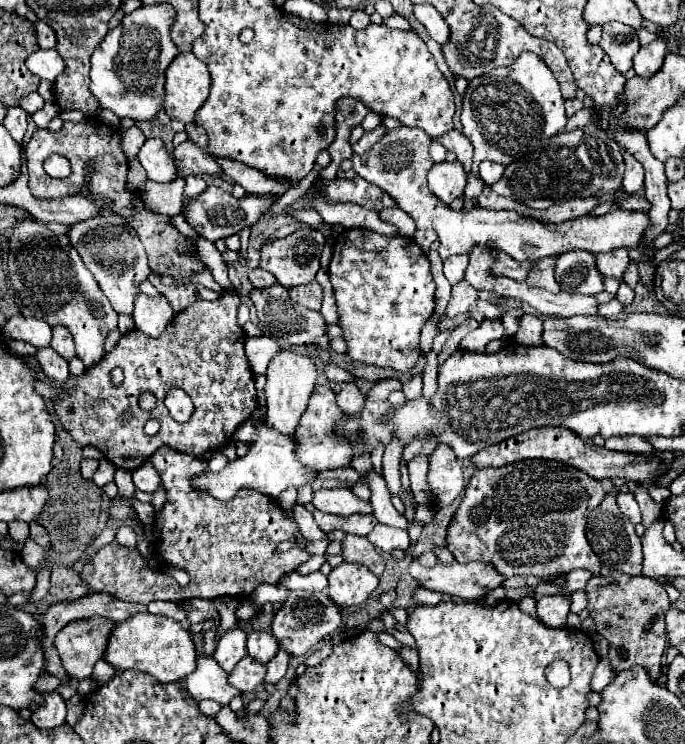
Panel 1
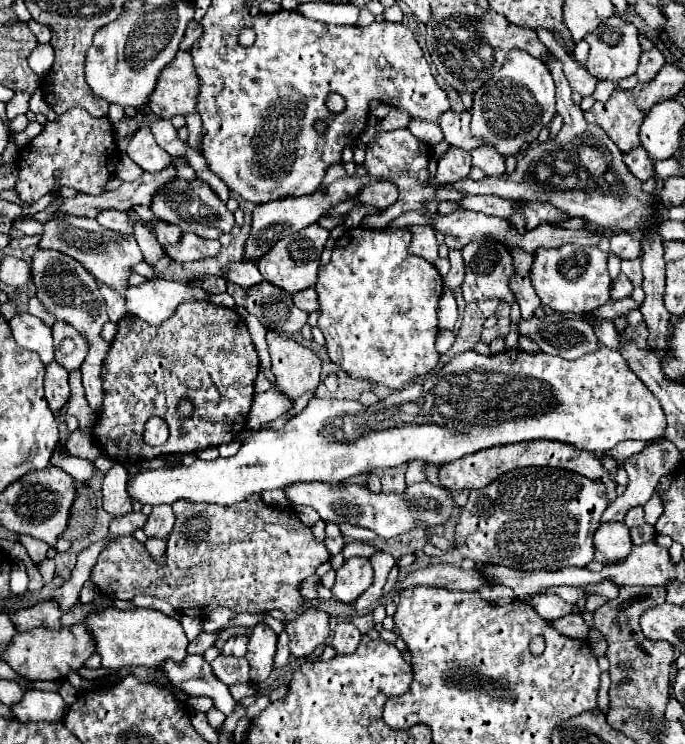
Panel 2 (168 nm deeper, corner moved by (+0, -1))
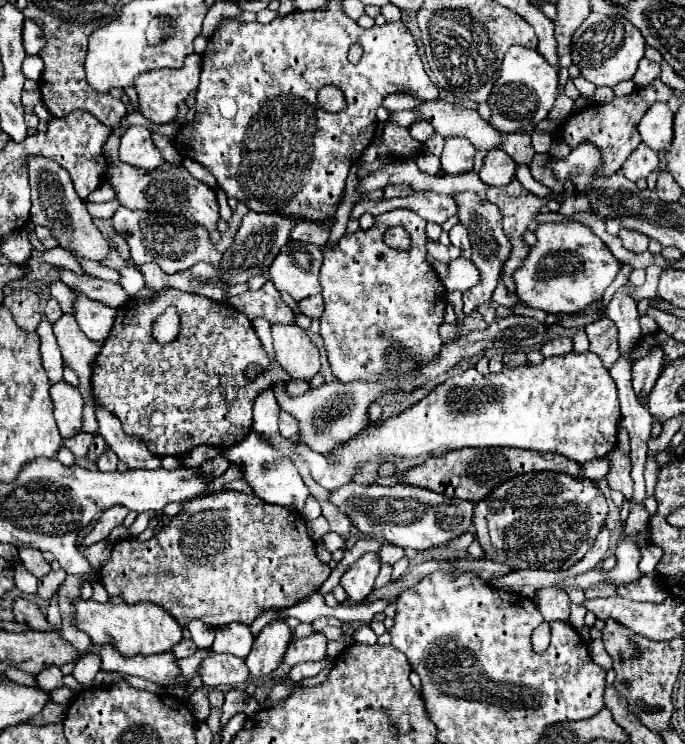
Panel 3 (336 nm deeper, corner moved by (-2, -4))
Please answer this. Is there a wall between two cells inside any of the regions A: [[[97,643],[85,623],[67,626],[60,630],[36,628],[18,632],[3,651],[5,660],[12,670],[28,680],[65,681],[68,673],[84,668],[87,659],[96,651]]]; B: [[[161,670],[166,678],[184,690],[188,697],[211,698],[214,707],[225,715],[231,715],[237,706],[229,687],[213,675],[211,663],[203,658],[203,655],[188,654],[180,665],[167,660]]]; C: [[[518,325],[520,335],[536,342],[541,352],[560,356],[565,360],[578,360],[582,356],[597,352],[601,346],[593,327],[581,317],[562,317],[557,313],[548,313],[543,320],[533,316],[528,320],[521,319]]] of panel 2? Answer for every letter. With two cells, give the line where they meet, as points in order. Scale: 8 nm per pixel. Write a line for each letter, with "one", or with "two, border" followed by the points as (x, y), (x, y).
A: one
B: one
C: one

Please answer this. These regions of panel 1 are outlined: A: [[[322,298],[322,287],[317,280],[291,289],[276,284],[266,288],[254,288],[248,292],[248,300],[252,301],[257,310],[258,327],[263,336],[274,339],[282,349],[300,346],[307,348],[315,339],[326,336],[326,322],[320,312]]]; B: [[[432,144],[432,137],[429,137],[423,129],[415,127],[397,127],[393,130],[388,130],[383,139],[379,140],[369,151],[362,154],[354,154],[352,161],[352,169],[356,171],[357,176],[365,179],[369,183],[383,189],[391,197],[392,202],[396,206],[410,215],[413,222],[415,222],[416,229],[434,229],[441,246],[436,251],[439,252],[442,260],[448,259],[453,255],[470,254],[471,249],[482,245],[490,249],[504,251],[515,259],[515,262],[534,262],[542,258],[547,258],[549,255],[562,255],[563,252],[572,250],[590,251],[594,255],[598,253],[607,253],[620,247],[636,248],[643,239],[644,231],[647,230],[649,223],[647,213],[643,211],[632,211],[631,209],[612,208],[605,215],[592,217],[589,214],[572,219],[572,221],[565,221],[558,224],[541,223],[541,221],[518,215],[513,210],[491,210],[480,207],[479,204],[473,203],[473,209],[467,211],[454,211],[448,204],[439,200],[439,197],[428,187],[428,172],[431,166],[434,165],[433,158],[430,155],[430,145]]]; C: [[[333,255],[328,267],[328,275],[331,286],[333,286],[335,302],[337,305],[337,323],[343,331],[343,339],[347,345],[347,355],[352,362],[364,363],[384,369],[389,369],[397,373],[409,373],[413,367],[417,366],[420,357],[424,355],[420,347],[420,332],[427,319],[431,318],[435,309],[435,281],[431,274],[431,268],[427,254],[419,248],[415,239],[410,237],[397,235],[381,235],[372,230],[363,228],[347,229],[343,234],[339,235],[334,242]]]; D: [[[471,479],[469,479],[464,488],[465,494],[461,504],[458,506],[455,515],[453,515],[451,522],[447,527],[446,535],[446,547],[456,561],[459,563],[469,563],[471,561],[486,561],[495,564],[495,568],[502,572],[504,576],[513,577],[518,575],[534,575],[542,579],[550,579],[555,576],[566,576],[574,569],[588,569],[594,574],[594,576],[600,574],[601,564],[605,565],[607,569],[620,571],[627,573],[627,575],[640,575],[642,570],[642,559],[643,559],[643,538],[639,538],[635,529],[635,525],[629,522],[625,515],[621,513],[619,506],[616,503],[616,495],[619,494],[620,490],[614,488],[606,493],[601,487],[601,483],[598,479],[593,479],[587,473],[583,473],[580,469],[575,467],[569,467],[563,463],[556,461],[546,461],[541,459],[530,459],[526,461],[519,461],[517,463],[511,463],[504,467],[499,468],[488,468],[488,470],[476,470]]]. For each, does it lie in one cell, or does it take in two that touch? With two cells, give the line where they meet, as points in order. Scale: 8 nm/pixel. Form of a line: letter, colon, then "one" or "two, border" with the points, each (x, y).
A: two, border (288, 289), (289, 296), (295, 302), (319, 311)
B: one
C: one
D: two, border (606, 493), (602, 500), (588, 514), (585, 528), (585, 537), (588, 544), (601, 563)

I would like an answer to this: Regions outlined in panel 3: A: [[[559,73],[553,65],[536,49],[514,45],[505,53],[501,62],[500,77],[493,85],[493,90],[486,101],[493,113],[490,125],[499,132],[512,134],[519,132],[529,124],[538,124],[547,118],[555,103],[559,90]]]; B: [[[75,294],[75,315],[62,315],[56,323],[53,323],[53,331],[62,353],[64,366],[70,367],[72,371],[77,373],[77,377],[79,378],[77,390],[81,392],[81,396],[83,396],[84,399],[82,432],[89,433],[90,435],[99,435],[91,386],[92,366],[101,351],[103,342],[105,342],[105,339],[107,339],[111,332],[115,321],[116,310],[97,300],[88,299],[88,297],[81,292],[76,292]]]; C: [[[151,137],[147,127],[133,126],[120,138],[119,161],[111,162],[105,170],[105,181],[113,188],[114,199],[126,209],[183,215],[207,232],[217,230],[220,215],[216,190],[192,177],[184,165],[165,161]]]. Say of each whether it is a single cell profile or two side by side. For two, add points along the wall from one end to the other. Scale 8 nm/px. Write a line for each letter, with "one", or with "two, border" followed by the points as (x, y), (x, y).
A: one
B: two, border (74, 315), (79, 329), (92, 341), (101, 344)
C: two, border (119, 160), (146, 169), (155, 168), (164, 160)

